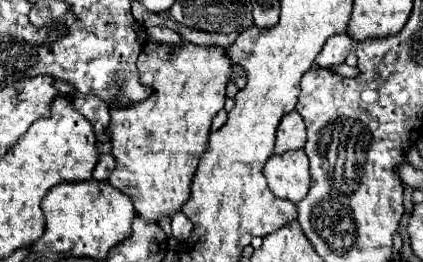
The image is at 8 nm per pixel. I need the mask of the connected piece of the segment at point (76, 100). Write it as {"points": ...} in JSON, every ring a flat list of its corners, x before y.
{"points":[[79,92,73,94,73,106,79,114,83,114,95,128,99,142,111,142,111,134,107,132,111,124,111,114,107,104,103,100,95,100,95,96,79,96]]}

